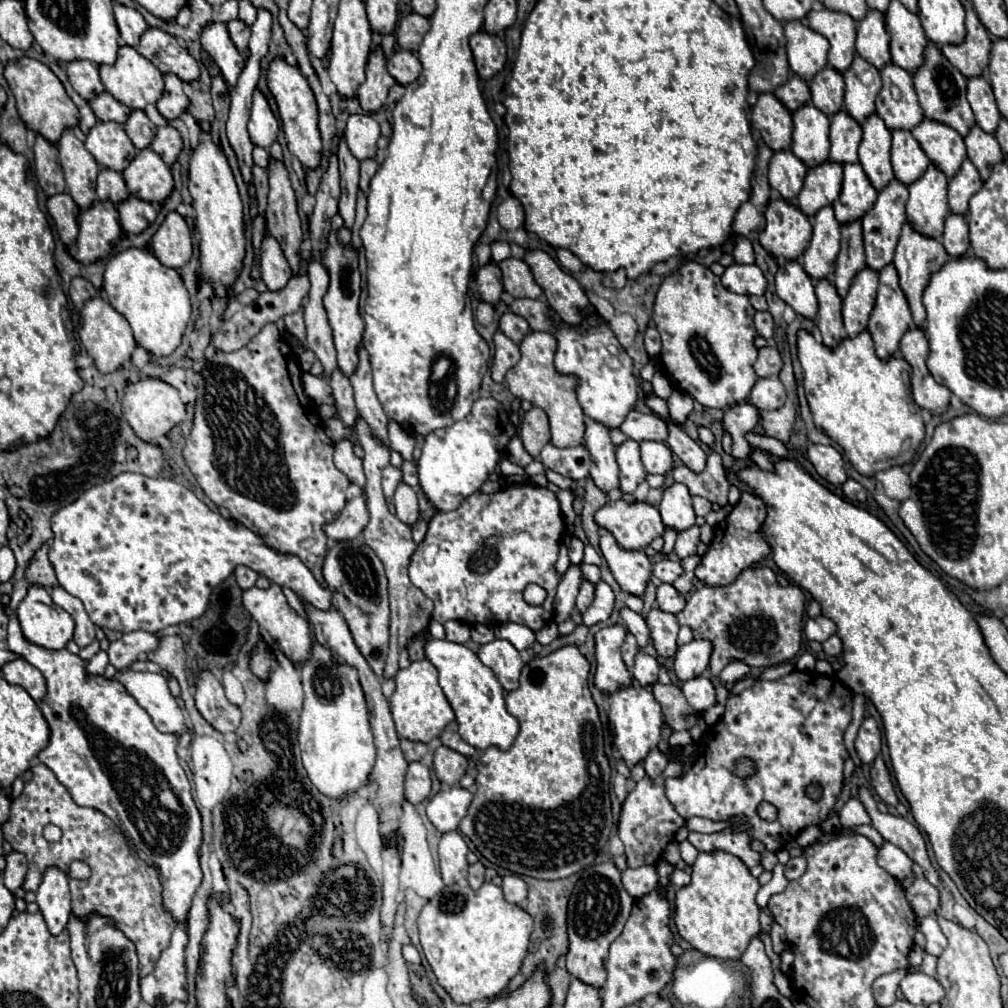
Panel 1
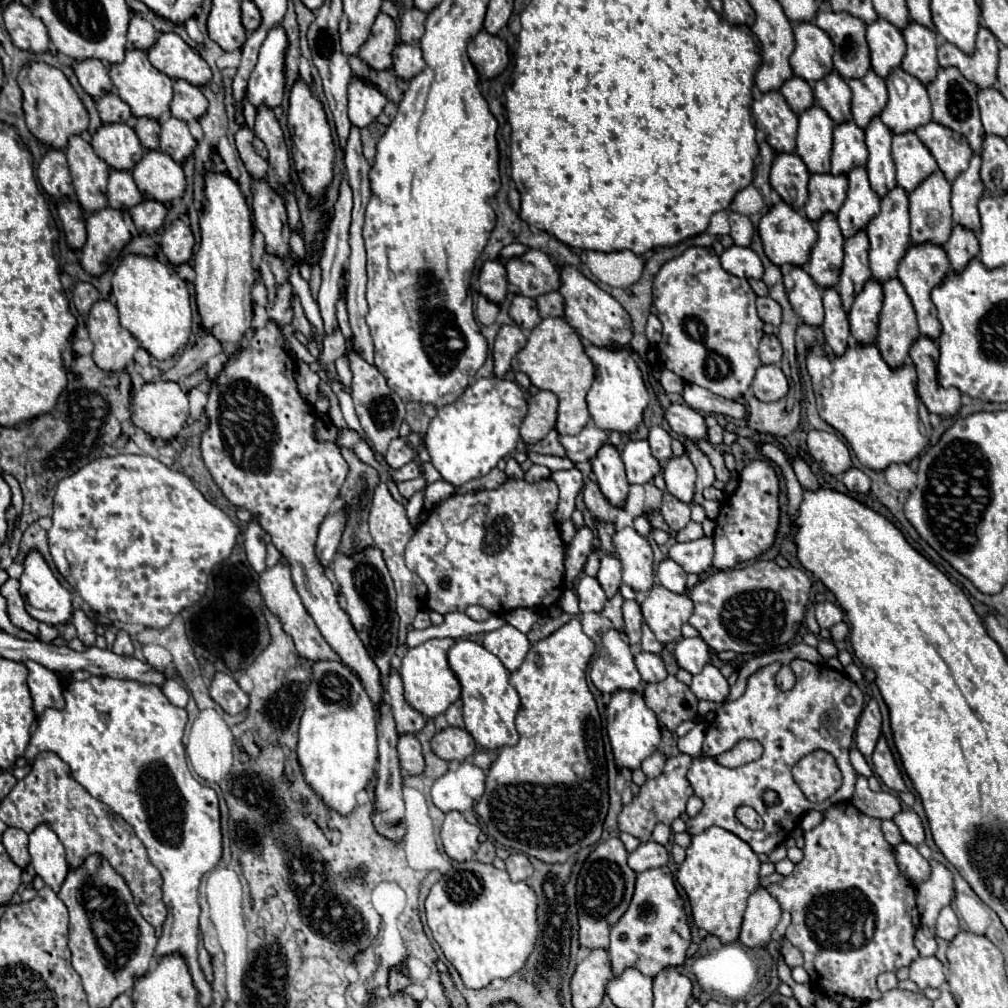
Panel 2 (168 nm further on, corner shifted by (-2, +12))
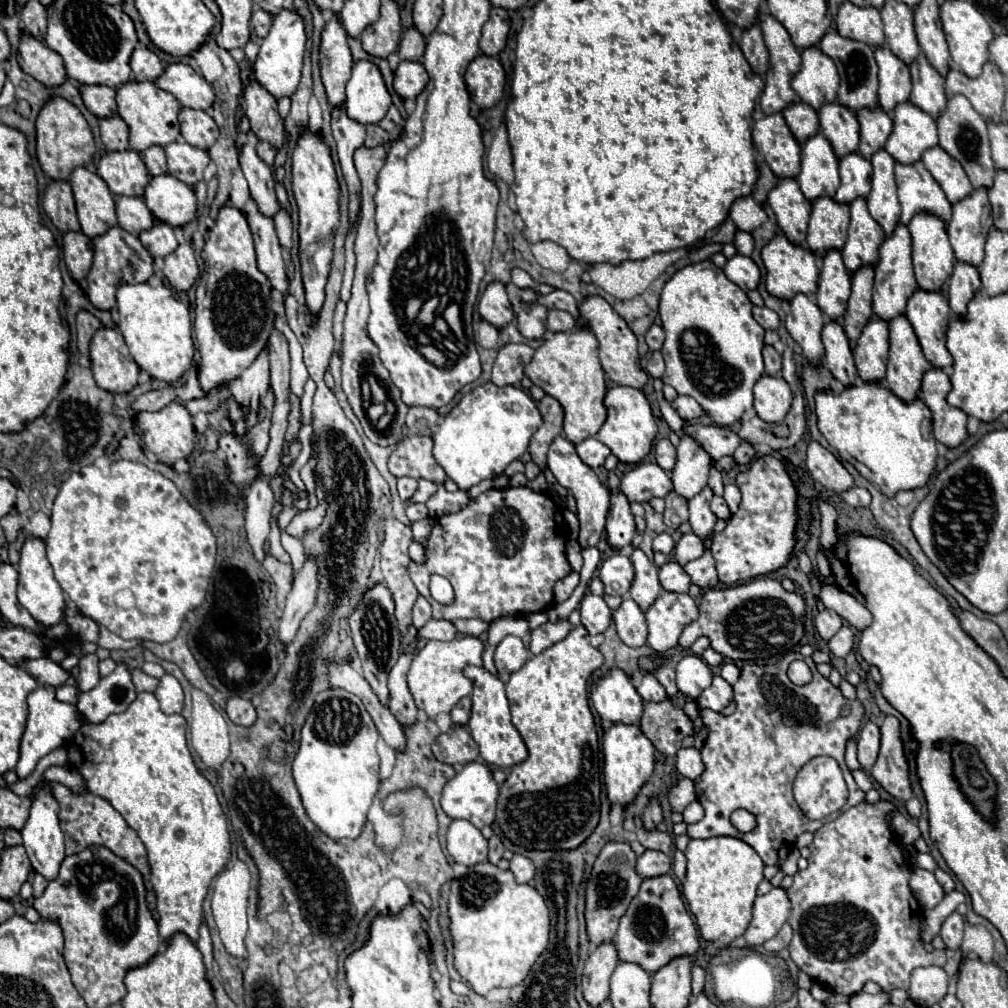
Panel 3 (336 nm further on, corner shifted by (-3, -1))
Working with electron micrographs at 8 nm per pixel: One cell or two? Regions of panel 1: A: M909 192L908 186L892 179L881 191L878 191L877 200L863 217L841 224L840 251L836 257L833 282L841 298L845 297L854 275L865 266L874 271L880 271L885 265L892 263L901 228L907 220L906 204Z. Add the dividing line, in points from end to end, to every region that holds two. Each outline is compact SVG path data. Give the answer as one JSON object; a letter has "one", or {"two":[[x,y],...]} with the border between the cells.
{"A":{"two":[[860,219],[863,242],[866,265]]}}

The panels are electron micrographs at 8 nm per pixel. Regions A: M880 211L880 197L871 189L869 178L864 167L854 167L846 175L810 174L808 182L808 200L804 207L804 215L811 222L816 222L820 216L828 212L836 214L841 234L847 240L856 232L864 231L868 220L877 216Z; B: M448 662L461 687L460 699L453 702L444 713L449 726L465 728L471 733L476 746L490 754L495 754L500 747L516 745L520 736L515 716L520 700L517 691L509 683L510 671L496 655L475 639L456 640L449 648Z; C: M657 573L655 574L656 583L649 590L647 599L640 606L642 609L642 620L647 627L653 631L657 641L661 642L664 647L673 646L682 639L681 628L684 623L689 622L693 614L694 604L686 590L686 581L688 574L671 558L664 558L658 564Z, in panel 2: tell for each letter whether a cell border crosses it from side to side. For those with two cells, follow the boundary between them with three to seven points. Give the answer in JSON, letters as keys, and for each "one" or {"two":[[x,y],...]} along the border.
{"A":{"two":[[847,176],[846,195],[837,213]]},"B":{"two":[[460,698],[461,713],[464,727]]},"C":{"two":[[656,583],[662,584],[674,592],[686,591]]}}

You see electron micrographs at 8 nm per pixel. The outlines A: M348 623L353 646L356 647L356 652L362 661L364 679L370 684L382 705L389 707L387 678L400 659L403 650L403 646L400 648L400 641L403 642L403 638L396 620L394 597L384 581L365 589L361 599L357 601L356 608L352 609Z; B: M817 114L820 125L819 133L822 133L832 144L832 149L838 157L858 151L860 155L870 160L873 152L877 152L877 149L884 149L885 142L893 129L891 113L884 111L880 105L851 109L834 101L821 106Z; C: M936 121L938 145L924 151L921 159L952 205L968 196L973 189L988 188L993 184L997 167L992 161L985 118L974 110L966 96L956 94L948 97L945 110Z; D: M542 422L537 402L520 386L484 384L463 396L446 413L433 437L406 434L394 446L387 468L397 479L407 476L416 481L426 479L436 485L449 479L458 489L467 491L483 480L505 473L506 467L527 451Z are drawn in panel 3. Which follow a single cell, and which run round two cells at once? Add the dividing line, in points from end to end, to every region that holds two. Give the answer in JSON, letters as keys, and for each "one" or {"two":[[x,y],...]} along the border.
{"A":"one","B":{"two":[[853,109],[859,125],[857,150]]},"C":{"two":[[938,145],[961,165],[973,188]]},"D":{"two":[[433,437],[432,455],[447,478]]}}

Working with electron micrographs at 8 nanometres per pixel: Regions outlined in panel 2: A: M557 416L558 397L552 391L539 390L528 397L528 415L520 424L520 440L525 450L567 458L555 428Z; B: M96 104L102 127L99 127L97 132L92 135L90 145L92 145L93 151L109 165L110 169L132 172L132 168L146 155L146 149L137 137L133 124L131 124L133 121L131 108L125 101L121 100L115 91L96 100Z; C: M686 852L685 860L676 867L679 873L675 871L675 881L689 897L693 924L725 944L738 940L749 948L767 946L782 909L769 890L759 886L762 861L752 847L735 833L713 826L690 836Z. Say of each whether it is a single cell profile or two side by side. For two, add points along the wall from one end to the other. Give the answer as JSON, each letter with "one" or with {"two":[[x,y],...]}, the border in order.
{"A":{"two":[[554,428],[537,442],[524,445]]},"B":{"two":[[130,123],[115,122],[102,124]]},"C":{"two":[[758,885],[746,898],[746,906],[738,932],[738,939]]}}

